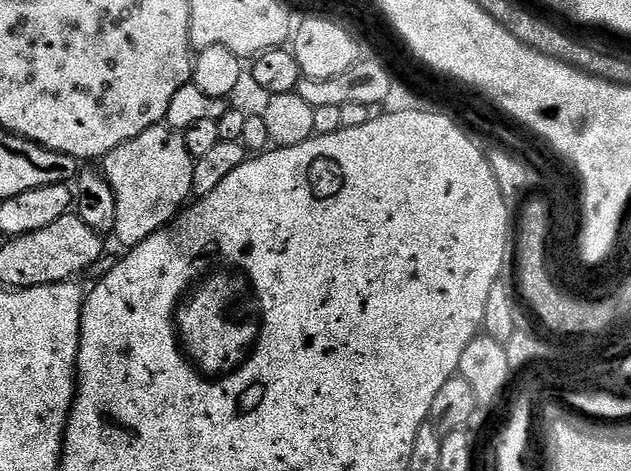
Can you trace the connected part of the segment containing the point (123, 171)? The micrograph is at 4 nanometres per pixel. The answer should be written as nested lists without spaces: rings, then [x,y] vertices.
[[[167,123],[142,130],[138,138],[122,142],[122,146],[102,157],[102,171],[110,182],[110,190],[114,190],[116,203],[114,236],[125,244],[125,249],[146,242],[150,234],[165,228],[180,215],[192,196],[195,165],[190,150],[186,150],[184,133],[168,127]]]

